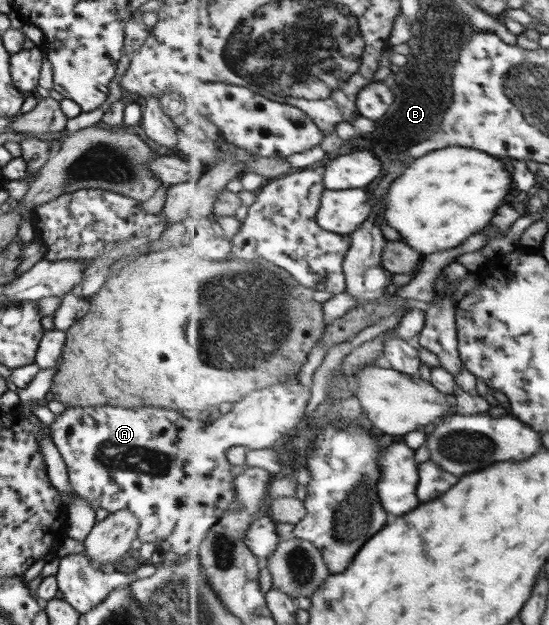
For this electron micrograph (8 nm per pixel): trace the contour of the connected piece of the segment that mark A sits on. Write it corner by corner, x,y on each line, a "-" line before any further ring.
294,375
289,381
280,381
277,385
266,387
259,391
255,391
253,394
249,394
234,404
231,410
225,410
221,416
221,419
215,420
213,423
208,424
200,418
192,420
191,418
181,415
179,411
168,410
165,408
156,408
143,406
140,408
124,408
121,406
80,406
77,408
65,408
63,413
56,415
53,422
48,425
48,431
50,431
50,440
57,448
58,454
61,456
65,469
67,472
68,482
74,493
81,499
84,499
91,509
105,509
108,512
116,512
120,509
128,509
133,512
133,515
137,518
138,528
136,531
136,537
141,541
154,543
157,549
165,552
170,558
193,556
199,554
200,545
204,542
209,532
217,525
224,516
227,507
233,503
233,499
236,497
236,477
233,477
231,473
231,462
228,460
227,451
230,447
236,445
244,445
248,449
267,449
273,447
279,439
283,439
285,435
293,434
301,425
303,425
301,419
305,415
305,407
311,399
311,391
307,384
303,384
303,380

